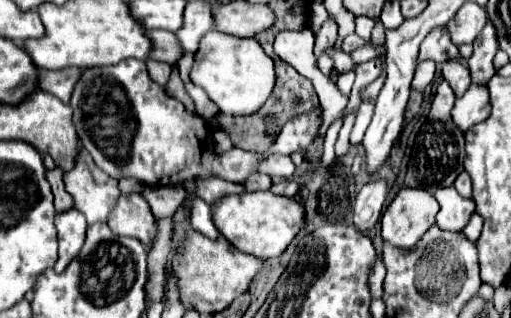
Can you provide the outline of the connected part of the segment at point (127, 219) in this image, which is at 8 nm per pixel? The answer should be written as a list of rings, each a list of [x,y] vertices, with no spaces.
[[[139,193],[119,195],[107,225],[115,231],[115,235],[135,237],[141,243],[149,243],[157,231],[149,203]]]

